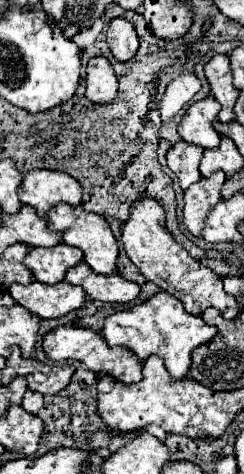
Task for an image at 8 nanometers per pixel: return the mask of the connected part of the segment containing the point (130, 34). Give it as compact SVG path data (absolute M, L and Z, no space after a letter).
M114 18L108 26L108 46L116 60L120 62L132 60L140 46L134 26L124 18Z

